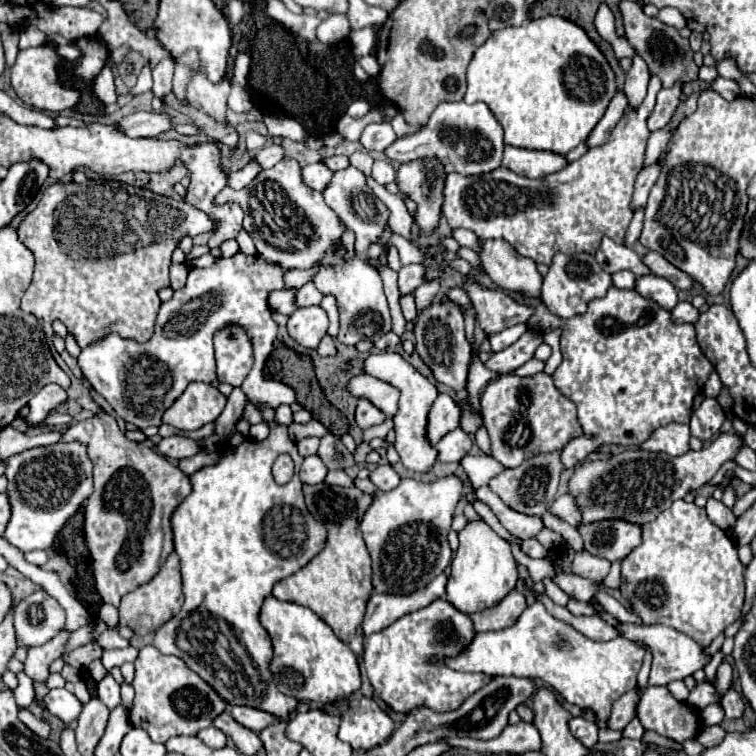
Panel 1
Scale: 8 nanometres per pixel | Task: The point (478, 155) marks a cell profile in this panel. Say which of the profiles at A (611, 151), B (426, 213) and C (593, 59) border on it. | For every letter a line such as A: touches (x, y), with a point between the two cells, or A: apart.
A: touches (473, 175)
B: touches (428, 158)
C: touches (492, 113)

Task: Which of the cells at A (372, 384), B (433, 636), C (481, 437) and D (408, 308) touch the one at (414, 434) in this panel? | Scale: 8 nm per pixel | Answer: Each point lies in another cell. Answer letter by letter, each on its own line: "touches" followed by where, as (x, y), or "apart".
A: touches (390, 385)
B: apart
C: apart
D: apart

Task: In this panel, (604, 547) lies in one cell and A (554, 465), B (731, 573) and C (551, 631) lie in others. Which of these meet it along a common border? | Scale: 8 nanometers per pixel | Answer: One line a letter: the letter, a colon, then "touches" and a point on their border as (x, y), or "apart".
A: touches (581, 538)
B: touches (636, 546)
C: apart

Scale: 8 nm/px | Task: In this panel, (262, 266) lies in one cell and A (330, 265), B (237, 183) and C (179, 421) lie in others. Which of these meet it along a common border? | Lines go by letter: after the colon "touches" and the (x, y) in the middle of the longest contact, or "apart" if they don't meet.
A: apart
B: apart
C: touches (180, 395)

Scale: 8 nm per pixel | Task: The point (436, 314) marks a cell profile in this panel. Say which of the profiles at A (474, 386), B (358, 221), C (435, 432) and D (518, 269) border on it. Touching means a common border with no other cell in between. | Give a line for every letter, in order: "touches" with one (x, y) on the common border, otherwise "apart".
A: touches (466, 389)
B: apart
C: touches (461, 410)
D: apart

